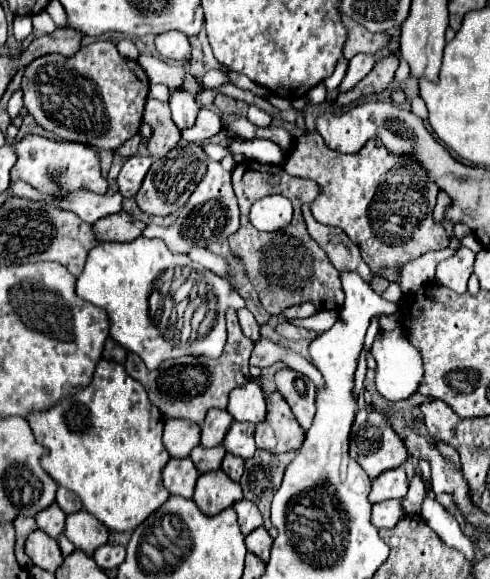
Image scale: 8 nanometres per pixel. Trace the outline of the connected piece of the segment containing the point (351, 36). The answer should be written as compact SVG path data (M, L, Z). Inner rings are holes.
M342 16L342 24L344 24L346 30L348 30L346 44L344 44L344 48L342 48L343 57L347 60L350 60L353 56L360 53L368 55L376 54L378 48L382 48L382 44L386 44L386 40L390 38L388 34L368 32L364 26L360 26L358 22L350 20L348 16Z

